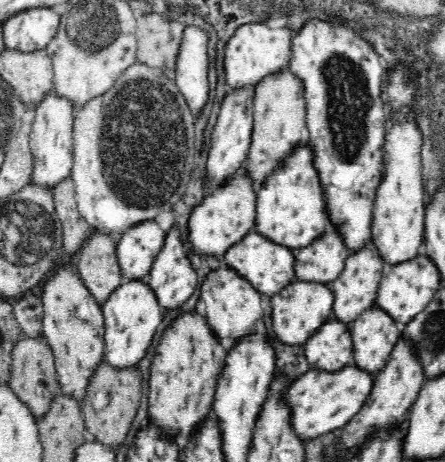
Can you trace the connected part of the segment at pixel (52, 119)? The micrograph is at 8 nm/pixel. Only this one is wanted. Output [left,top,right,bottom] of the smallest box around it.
[30,91,74,192]

